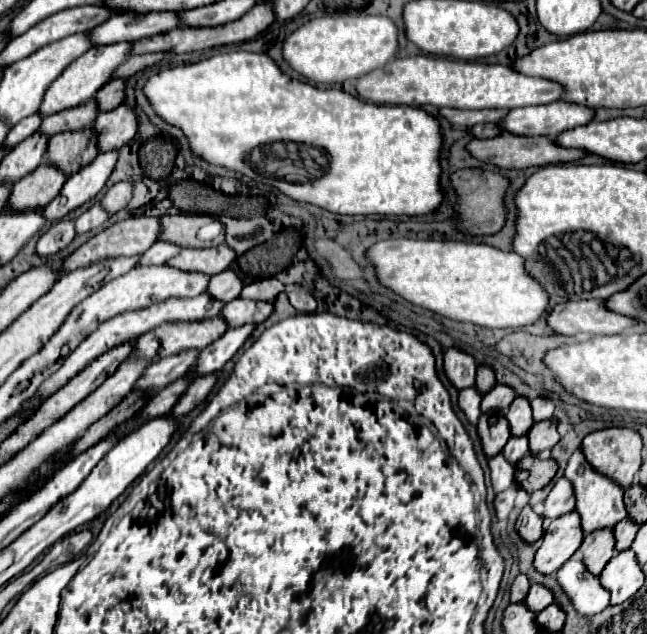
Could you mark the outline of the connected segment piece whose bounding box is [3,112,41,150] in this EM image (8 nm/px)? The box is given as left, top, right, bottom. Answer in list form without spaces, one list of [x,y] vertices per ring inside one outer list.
[[[35,112],[35,114],[31,114],[29,118],[23,118],[19,124],[15,124],[11,130],[9,130],[9,134],[7,134],[7,138],[5,138],[5,148],[7,150],[11,150],[15,144],[19,144],[23,138],[27,138],[27,136],[31,136],[33,132],[37,132],[37,126],[41,126],[41,116]]]

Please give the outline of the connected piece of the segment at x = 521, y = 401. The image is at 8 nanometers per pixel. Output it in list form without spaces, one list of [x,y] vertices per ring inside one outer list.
[[[517,396],[517,398],[511,402],[511,406],[507,408],[505,418],[509,420],[509,426],[511,426],[511,434],[513,434],[513,436],[527,434],[529,428],[531,428],[531,424],[533,424],[529,400],[523,398],[523,396]]]

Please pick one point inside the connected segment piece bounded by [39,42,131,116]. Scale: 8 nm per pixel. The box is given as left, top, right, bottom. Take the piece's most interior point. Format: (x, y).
(81, 80)

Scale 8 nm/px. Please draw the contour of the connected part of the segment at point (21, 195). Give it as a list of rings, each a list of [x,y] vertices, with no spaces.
[[[41,164],[37,170],[33,170],[33,174],[27,174],[25,178],[21,178],[21,182],[13,184],[13,192],[7,204],[15,210],[43,208],[59,194],[65,180],[65,172],[61,172],[53,164]]]

